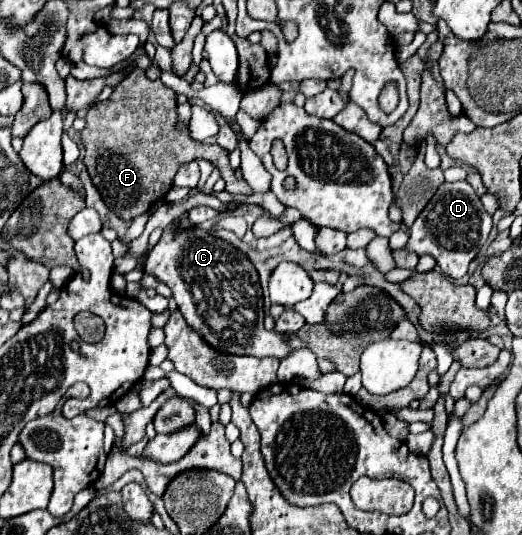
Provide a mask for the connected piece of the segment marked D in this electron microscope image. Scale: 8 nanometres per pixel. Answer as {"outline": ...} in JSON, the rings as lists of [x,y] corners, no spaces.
{"outline":[[[467,181],[443,183],[411,225],[409,241],[403,251],[431,255],[437,261],[443,275],[461,279],[467,273],[467,267],[473,261],[473,257],[483,247],[491,227],[493,227],[491,215],[483,209],[479,197],[475,195],[473,187]]]}

